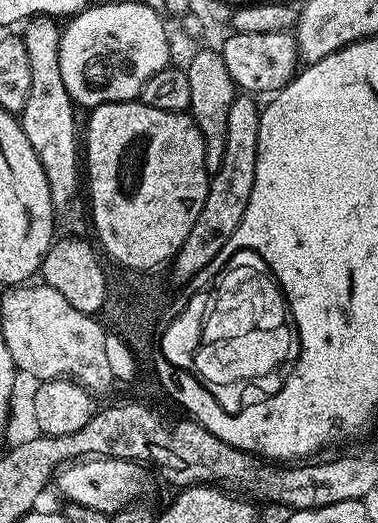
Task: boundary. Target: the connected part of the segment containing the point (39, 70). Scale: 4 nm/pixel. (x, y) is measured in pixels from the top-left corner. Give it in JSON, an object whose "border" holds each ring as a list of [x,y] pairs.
{"border":[[[47,16],[33,18],[27,23],[28,31],[22,34],[26,44],[26,52],[30,56],[30,72],[32,73],[32,94],[28,97],[28,103],[22,111],[22,125],[42,168],[46,172],[46,184],[50,188],[53,211],[58,215],[69,235],[80,236],[85,233],[84,229],[89,229],[90,222],[86,217],[86,202],[83,197],[76,198],[82,194],[82,134],[76,131],[76,112],[70,93],[66,84],[62,80],[62,72],[59,71],[59,27],[53,19]]]}

